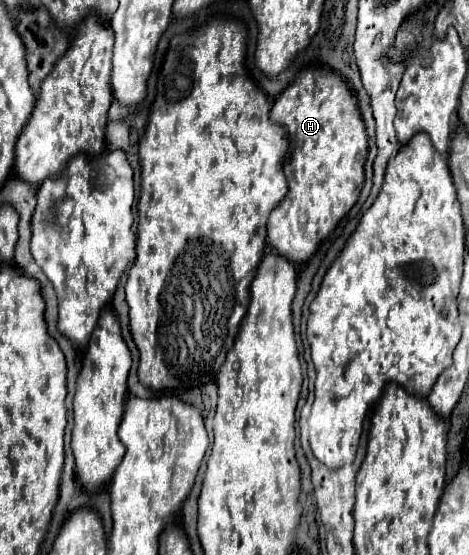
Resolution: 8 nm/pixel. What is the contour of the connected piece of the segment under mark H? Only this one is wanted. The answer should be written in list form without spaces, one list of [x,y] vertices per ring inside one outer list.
[[[309,67],[299,72],[299,76],[281,92],[273,104],[273,122],[285,126],[289,134],[289,154],[285,160],[285,176],[289,182],[289,192],[283,202],[271,212],[267,222],[267,242],[275,248],[279,256],[295,264],[307,262],[319,244],[329,236],[329,232],[347,216],[355,206],[359,192],[363,188],[363,164],[367,160],[367,132],[365,122],[349,84],[333,70]]]

